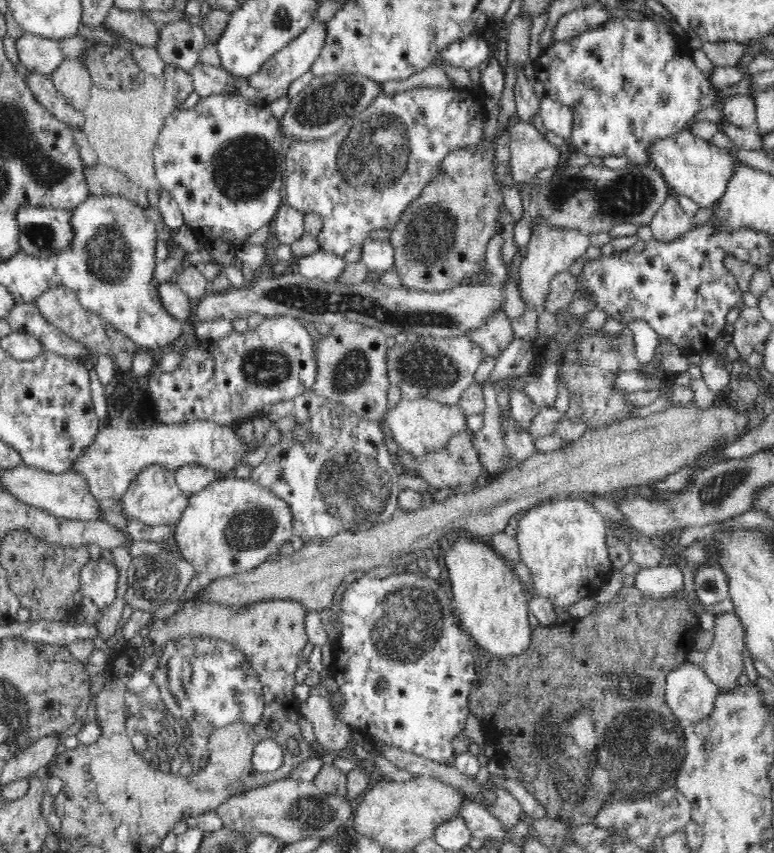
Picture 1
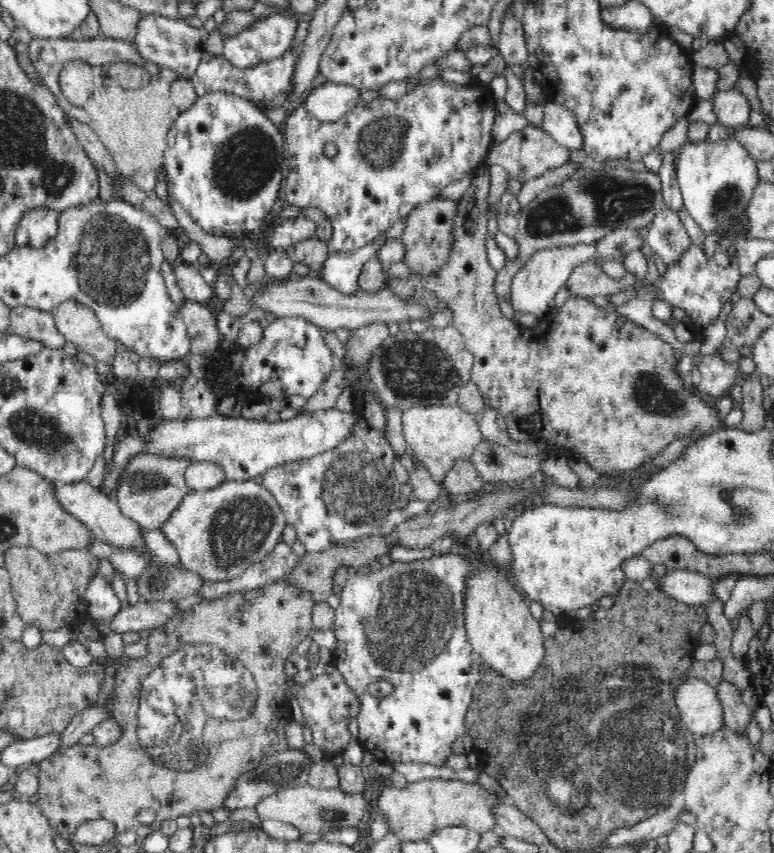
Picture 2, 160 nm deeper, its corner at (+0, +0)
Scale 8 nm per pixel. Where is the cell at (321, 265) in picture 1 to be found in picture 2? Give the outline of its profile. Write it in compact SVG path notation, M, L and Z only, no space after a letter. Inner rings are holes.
M375 238L371 243L351 252L330 252L323 264L323 280L344 295L362 291L358 277L368 260L377 256L386 238Z

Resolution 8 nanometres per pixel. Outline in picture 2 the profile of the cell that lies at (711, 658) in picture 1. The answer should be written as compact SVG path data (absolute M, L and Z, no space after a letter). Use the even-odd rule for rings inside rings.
M721 680L721 685L717 690L718 698L723 706L723 717L725 718L725 726L728 726L734 733L745 733L745 728L749 727L754 719L754 711L744 705L740 689L736 689L734 685Z

